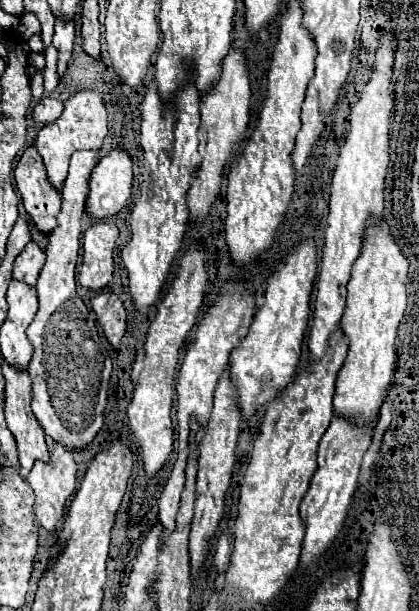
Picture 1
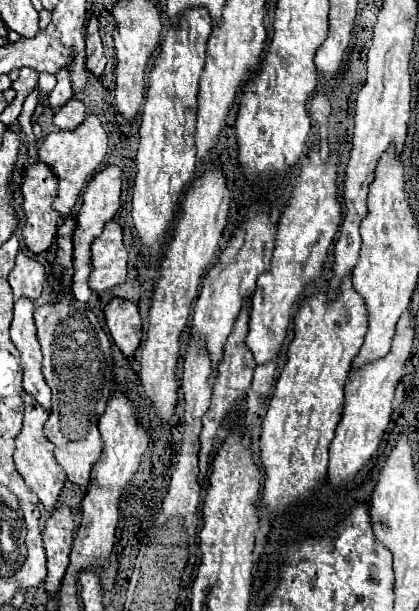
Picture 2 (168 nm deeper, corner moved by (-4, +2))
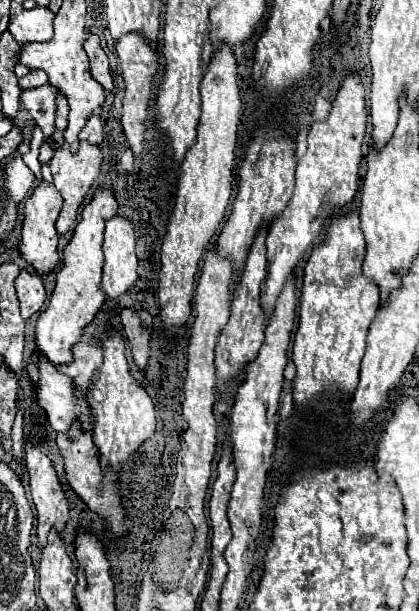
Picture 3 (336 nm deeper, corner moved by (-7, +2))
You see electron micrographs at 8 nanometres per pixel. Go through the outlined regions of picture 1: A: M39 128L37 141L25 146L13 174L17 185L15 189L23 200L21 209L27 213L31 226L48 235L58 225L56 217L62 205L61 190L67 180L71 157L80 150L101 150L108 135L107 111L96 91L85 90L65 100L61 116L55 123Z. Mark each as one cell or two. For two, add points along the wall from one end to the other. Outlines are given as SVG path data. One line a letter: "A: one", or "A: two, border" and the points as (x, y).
A: two, border (32, 141), (33, 146), (42, 159), (48, 182), (60, 192)

